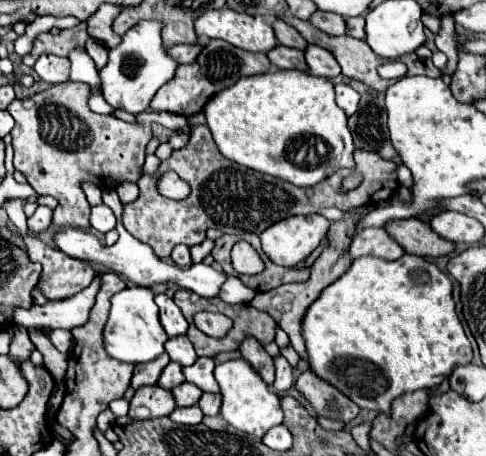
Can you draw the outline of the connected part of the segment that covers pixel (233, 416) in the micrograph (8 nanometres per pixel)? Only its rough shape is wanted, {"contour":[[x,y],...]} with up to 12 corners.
{"contour":[[247,360],[215,366],[221,416],[263,438],[283,422],[279,394]]}

